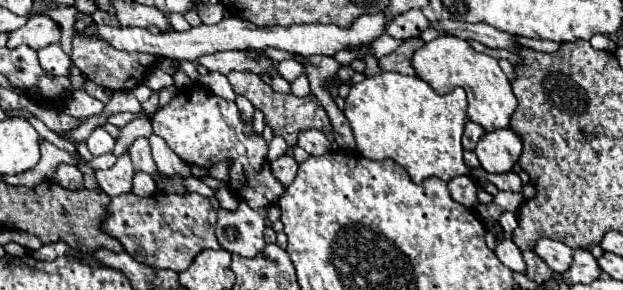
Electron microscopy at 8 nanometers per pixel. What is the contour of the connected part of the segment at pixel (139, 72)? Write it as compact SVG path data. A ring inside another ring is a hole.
M74 38L72 40L72 64L94 84L106 88L106 90L132 90L146 82L152 68L156 68L156 56L146 56L138 52L122 52L116 48L110 48L104 40L86 40L86 38Z

